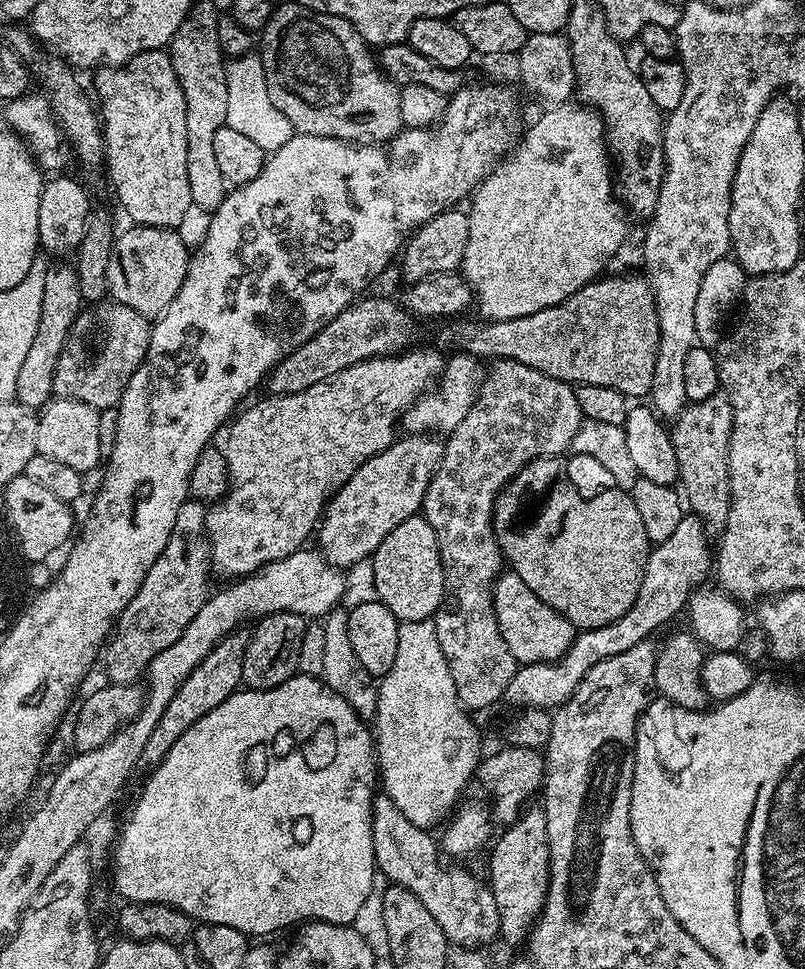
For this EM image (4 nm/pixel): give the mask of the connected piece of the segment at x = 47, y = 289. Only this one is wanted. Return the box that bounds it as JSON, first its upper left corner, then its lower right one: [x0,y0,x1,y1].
[16,262,82,410]

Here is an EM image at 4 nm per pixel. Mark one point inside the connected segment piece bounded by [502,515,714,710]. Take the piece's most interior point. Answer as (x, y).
(675, 568)

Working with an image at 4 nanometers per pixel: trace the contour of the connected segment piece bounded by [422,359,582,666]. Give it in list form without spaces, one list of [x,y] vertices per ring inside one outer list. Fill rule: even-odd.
[[[497,359],[493,364],[496,365],[487,369],[479,395],[470,406],[466,418],[459,422],[454,431],[447,433],[443,441],[444,456],[426,490],[422,509],[424,519],[430,522],[438,538],[440,561],[444,567],[446,595],[442,610],[434,617],[442,654],[452,662],[457,659],[458,652],[478,648],[481,666],[495,662],[496,644],[498,648],[501,643],[500,633],[496,630],[496,615],[492,609],[492,586],[502,571],[500,548],[496,545],[496,533],[492,531],[492,509],[496,507],[496,497],[531,460],[539,456],[563,457],[563,452],[567,453],[571,449],[572,439],[582,423],[573,385],[558,378],[550,378],[530,366],[522,366],[522,362]]]

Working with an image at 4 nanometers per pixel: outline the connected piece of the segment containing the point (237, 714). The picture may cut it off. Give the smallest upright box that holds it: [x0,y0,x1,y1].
[112,674,378,938]

